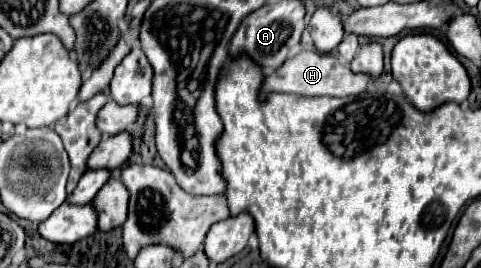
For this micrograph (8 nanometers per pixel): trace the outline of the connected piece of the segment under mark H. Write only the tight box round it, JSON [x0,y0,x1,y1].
[259,51,369,101]

